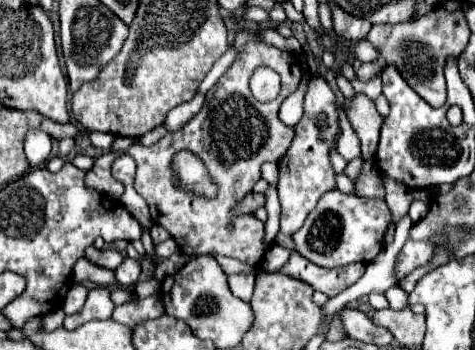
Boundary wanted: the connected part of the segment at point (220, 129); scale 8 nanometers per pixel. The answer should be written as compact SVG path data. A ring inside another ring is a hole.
M239 31L235 47L241 51L231 69L217 81L207 93L203 109L191 117L179 131L167 133L151 147L133 143L125 153L137 161L135 191L147 201L155 223L163 225L187 255L219 253L239 259L247 265L259 265L267 247L263 243L265 227L257 217L243 215L233 219L233 229L227 229L231 221L231 209L251 193L253 185L261 179L261 165L265 161L277 163L289 149L295 131L279 121L279 105L301 83L301 67L289 51L267 47L255 39L255 33ZM257 67L269 67L281 75L281 93L271 103L259 103L249 89L249 77ZM179 151L191 151L207 167L209 177L217 183L217 195L213 199L195 195L177 185L173 173L173 157Z

